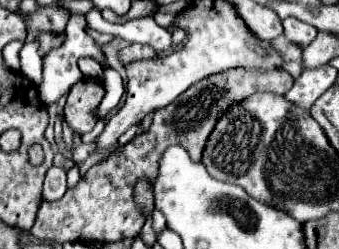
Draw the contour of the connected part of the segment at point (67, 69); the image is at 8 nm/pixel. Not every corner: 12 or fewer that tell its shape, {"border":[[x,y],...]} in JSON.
{"border":[[69,19],[65,41],[43,55],[45,105],[65,97],[83,73],[77,59],[104,55],[86,33],[87,19]]}

